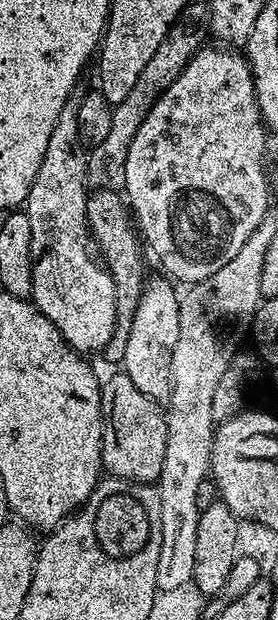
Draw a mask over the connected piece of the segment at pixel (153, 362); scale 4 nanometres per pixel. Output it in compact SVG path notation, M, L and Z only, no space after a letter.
M168 277L149 278L142 289L138 309L134 309L134 321L130 325L130 341L126 341L126 353L122 364L123 374L134 381L134 386L146 393L155 403L164 405L172 396L172 366L174 345L178 345L178 321L181 296Z

